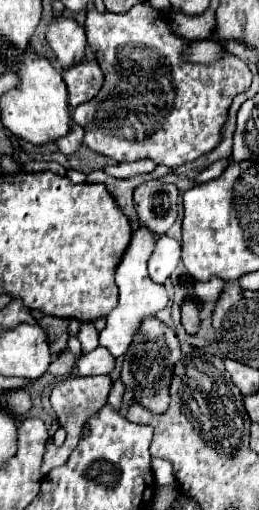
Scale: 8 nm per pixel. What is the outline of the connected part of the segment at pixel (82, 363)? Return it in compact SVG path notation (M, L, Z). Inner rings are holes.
M97 347L91 353L81 355L75 363L79 375L107 375L113 371L113 367L115 367L115 359L103 347Z

